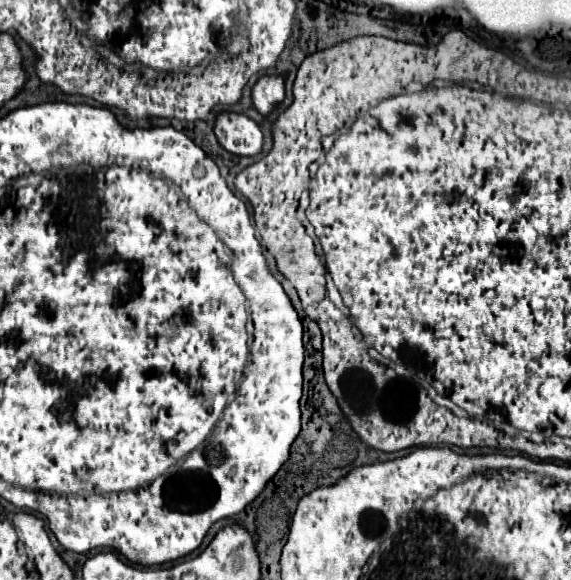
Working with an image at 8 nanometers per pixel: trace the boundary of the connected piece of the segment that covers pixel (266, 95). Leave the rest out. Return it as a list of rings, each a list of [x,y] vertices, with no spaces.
[[[262,76],[252,86],[252,104],[262,116],[270,114],[270,110],[282,100],[284,100],[282,76]]]

